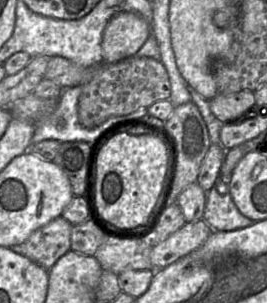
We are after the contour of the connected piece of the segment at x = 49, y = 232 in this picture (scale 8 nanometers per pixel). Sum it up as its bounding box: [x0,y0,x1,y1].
[23,216,72,271]

